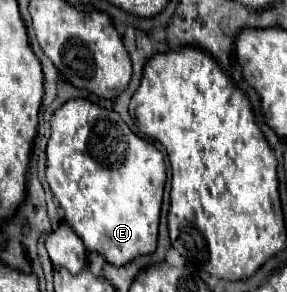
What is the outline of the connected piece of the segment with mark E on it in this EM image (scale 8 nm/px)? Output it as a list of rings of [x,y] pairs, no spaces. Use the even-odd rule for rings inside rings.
[[[69,99],[51,117],[51,137],[45,153],[47,183],[65,211],[65,221],[81,237],[87,251],[101,253],[113,265],[125,265],[139,255],[155,251],[165,161],[153,143],[137,137],[115,111],[107,111],[89,99]]]

